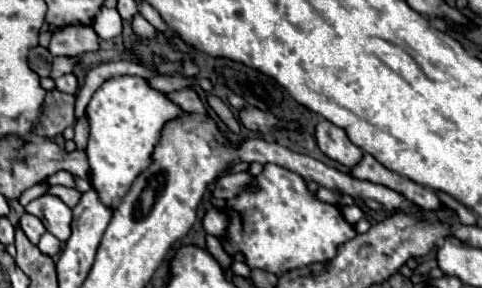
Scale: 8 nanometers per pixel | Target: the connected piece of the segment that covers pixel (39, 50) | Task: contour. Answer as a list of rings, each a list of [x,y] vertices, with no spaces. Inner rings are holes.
[[[44,46],[32,48],[32,52],[30,52],[30,56],[28,56],[28,64],[30,64],[32,70],[38,72],[38,76],[50,76],[52,60],[54,60],[54,56],[52,56],[50,50],[44,48]]]

